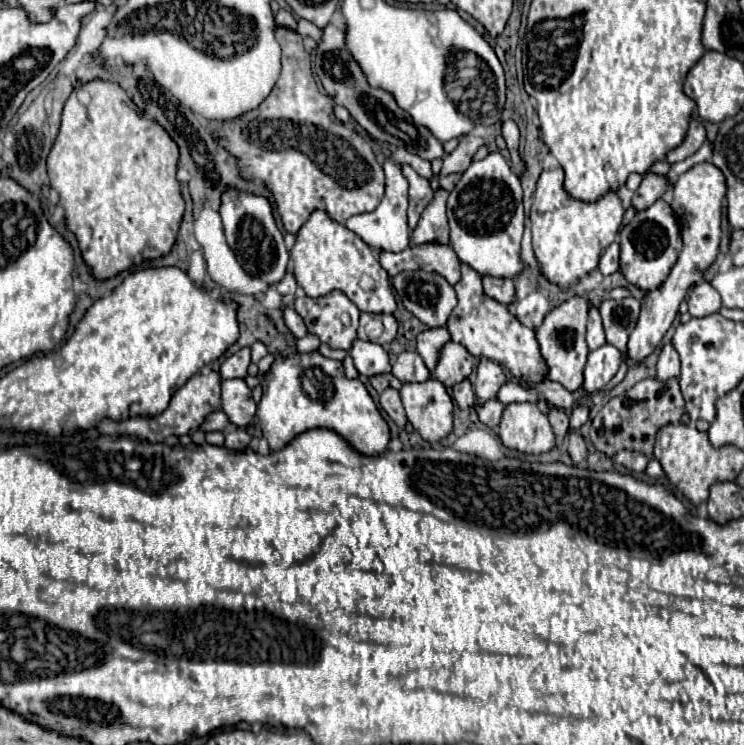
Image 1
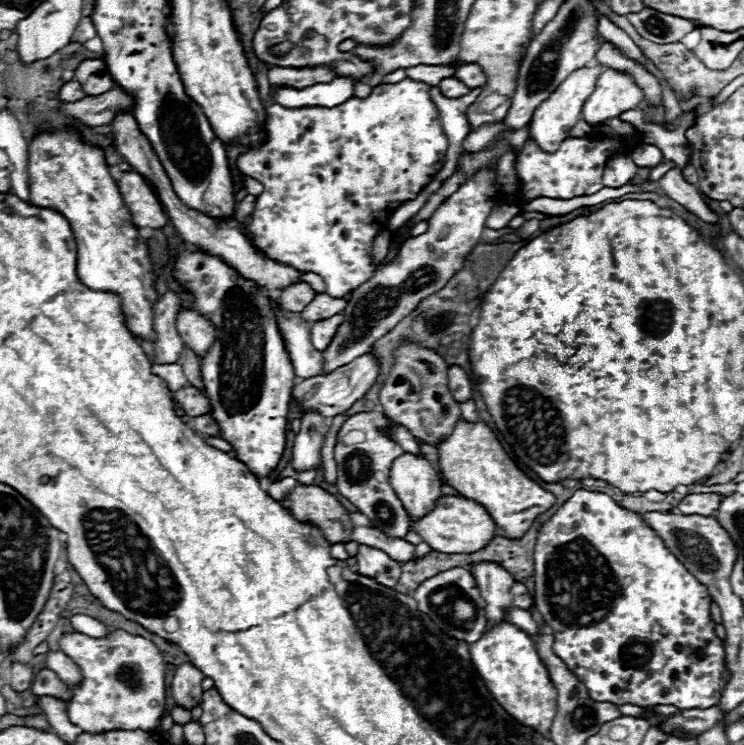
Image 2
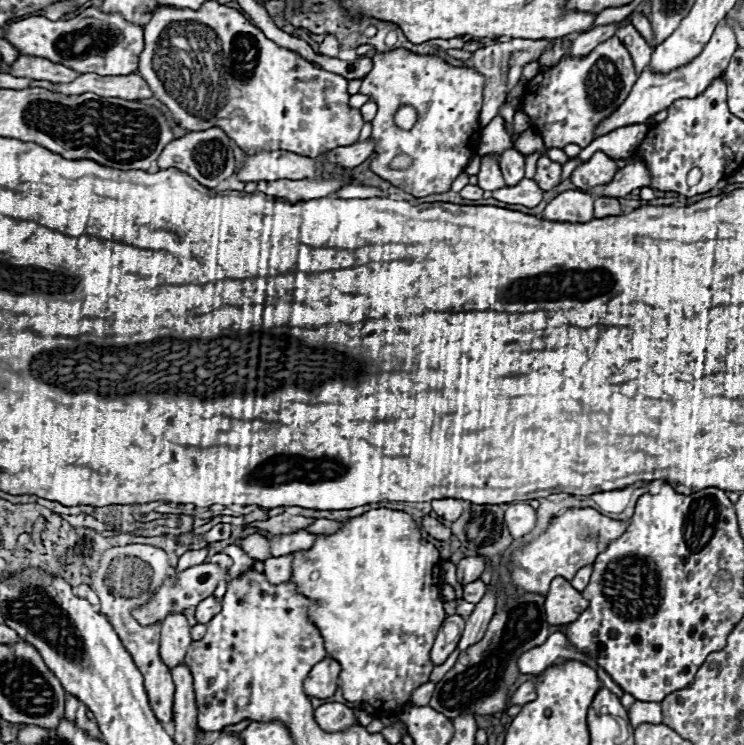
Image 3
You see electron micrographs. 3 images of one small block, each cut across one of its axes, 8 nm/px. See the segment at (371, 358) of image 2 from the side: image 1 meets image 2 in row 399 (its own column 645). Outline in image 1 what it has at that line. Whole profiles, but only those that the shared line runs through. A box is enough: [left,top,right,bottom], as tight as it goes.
[626,162,726,364]

